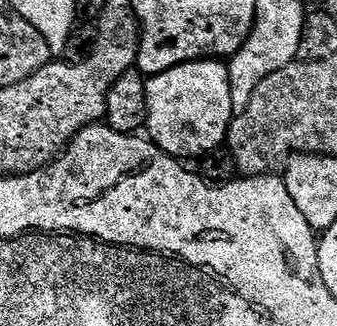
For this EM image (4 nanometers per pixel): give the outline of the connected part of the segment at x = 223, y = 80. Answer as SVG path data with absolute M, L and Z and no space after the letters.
M205 57L151 76L146 82L146 109L148 110L146 135L151 142L174 159L181 161L203 160L204 156L225 146L228 126L231 125L234 118L227 66L219 58Z

